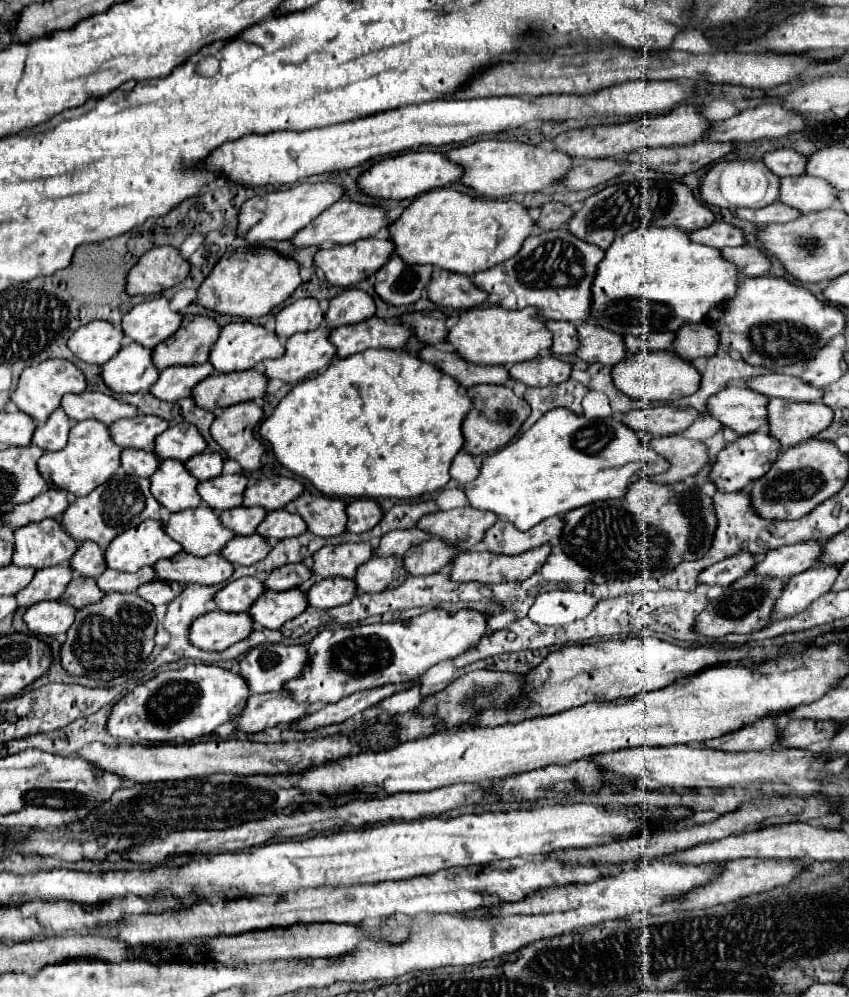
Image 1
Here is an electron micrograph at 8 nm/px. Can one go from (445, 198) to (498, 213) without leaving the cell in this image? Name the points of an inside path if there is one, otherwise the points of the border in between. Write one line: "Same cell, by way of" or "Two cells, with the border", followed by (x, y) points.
Same cell, by way of (470, 207)

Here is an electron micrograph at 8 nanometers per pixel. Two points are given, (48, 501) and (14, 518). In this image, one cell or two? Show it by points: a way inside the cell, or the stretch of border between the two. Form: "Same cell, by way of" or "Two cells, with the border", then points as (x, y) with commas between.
Same cell, by way of (34, 514)

